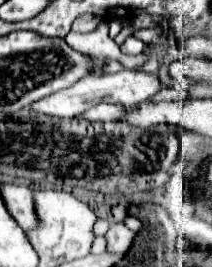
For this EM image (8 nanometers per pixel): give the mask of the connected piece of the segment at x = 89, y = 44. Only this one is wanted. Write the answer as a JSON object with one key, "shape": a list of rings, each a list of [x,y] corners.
{"shape":[[[102,19],[100,25],[90,33],[74,33],[70,31],[66,37],[66,43],[74,47],[76,51],[90,55],[90,57],[106,57],[106,59],[116,59],[127,69],[142,67],[148,61],[148,51],[142,55],[127,56],[120,50],[119,46],[109,36],[108,21]]]}

